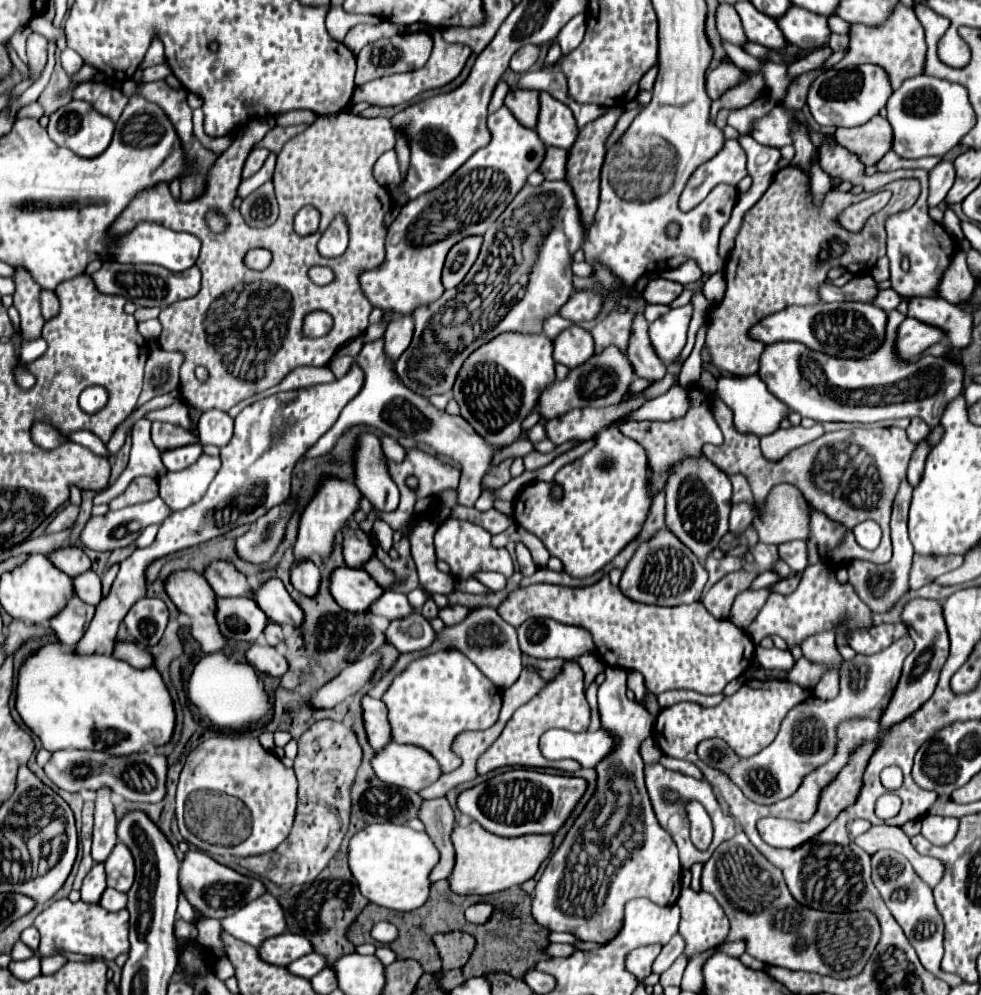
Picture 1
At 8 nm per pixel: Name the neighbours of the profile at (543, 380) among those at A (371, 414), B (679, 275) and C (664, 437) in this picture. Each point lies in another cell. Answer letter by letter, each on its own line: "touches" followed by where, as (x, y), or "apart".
A: touches (478, 433)
B: apart
C: apart

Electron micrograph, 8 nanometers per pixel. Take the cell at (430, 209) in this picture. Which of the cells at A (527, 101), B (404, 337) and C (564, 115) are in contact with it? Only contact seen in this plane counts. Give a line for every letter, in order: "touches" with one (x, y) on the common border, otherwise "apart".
A: touches (517, 119)
B: touches (403, 314)
C: touches (539, 138)

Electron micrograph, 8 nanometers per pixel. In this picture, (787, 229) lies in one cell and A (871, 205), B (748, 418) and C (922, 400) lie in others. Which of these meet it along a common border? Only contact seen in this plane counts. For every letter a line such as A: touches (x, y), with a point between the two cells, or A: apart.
A: touches (867, 218)
B: touches (745, 375)
C: touches (759, 358)

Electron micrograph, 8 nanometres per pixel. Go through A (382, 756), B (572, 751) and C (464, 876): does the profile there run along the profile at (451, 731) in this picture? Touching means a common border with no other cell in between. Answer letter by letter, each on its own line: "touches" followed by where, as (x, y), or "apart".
A: touches (423, 749)
B: apart
C: apart

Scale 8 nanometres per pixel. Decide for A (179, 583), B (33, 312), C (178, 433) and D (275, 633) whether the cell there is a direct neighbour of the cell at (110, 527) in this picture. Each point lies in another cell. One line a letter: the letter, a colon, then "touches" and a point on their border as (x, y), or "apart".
A: apart
B: apart
C: apart
D: apart

